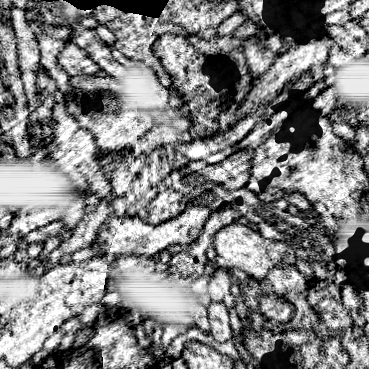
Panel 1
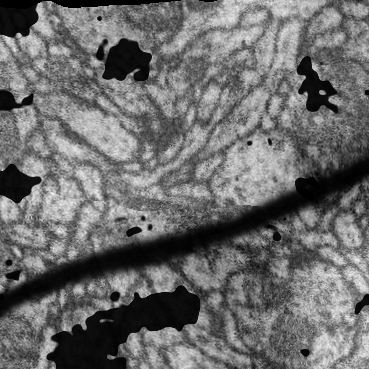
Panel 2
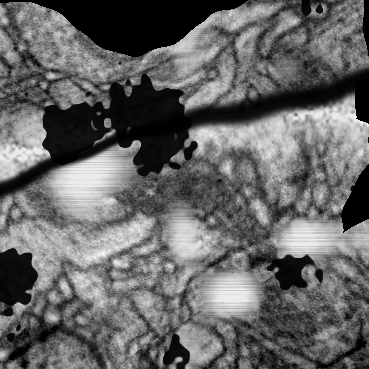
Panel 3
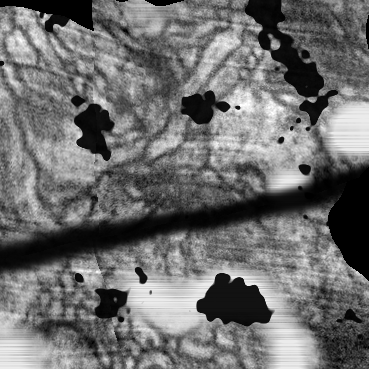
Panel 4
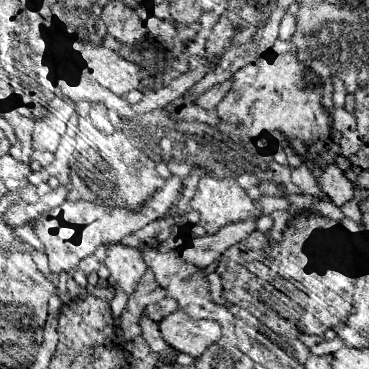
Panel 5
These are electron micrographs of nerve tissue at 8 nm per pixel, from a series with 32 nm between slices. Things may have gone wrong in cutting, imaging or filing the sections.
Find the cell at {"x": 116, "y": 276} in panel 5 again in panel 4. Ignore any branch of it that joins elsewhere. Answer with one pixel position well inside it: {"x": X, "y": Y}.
{"x": 90, "y": 273}

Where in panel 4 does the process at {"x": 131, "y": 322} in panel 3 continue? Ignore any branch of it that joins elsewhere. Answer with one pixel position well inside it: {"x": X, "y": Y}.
{"x": 120, "y": 267}

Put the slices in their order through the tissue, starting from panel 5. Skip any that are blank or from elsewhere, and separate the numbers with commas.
5, 2, 3, 4, 1

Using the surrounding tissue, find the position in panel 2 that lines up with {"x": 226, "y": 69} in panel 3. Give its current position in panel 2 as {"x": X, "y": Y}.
{"x": 263, "y": 57}

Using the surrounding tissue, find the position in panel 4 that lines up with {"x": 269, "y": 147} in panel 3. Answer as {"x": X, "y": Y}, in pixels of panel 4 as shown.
{"x": 279, "y": 154}

